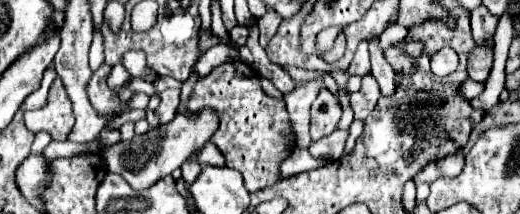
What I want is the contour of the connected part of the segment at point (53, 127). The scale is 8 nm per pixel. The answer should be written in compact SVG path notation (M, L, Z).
M55 80L51 84L51 92L49 92L47 104L43 108L33 110L33 112L23 112L23 116L25 116L25 126L31 132L45 130L55 140L65 140L75 118L73 118L71 102L67 98L63 82Z

